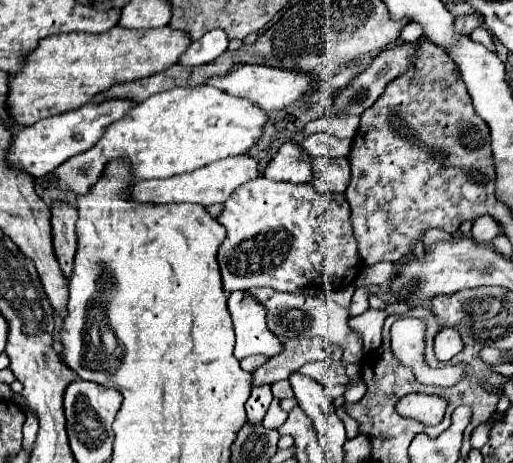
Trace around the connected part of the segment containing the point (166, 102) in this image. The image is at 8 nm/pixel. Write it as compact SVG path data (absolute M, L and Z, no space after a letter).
M207 85L197 89L169 89L137 103L123 119L105 129L93 149L63 161L51 177L59 183L61 191L85 195L105 173L107 165L117 159L131 163L131 175L135 179L167 179L189 173L201 165L245 153L261 135L265 117L267 113L261 113L249 101L229 97Z

